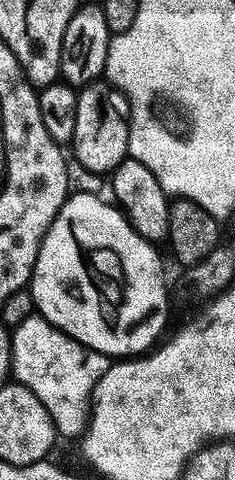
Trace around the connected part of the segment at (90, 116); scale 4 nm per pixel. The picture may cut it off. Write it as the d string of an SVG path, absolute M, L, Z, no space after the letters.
M105 82L85 86L78 91L75 110L75 134L72 159L83 162L87 170L112 173L129 156L129 102L122 92Z

